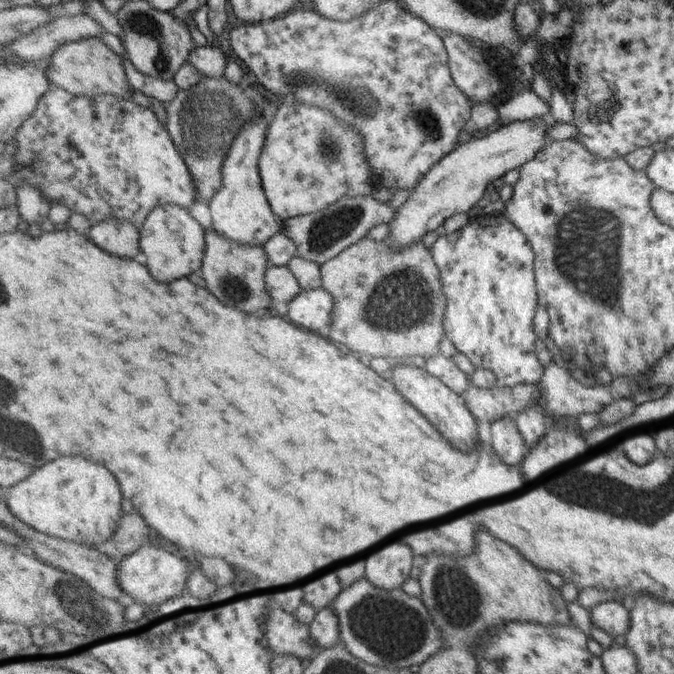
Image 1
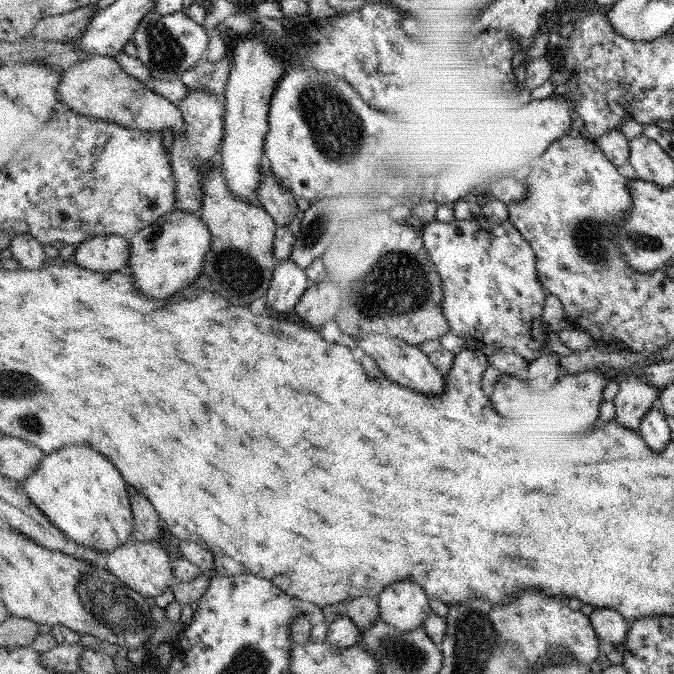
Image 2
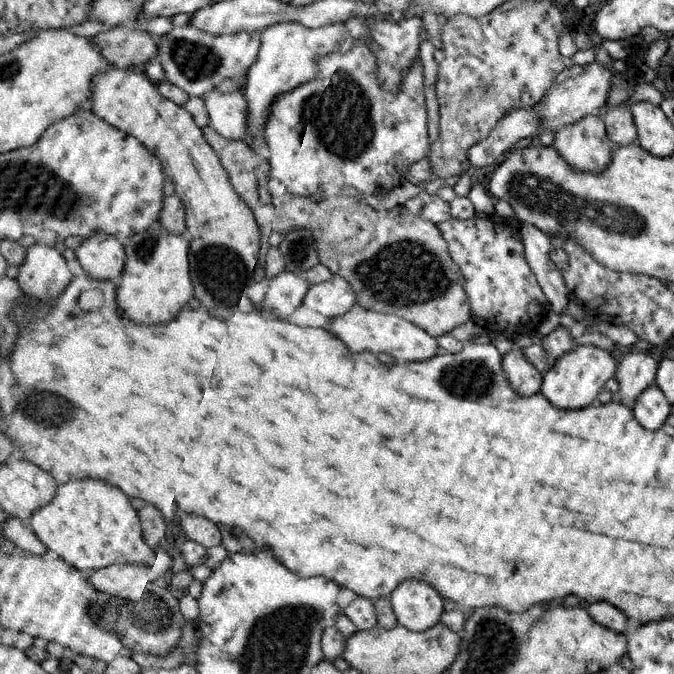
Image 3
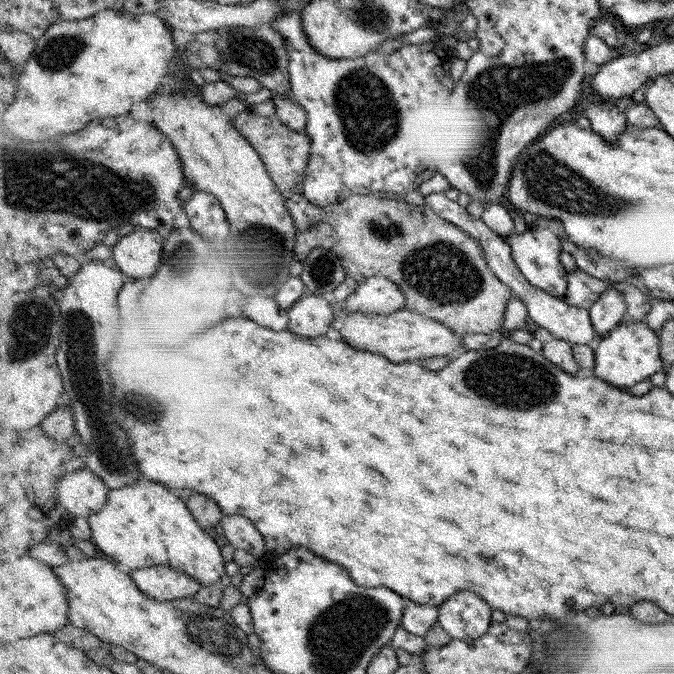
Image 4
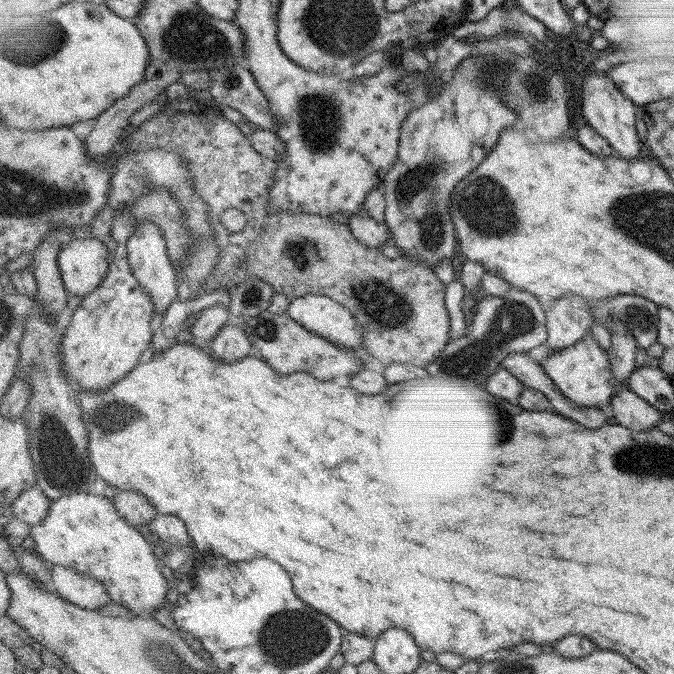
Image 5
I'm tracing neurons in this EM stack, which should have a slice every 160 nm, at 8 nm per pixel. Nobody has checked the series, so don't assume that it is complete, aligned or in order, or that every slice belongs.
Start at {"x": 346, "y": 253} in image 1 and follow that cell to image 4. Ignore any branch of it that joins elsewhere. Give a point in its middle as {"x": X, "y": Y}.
{"x": 445, "y": 272}

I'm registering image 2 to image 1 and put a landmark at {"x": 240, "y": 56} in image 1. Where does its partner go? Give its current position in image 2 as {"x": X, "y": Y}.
{"x": 236, "y": 36}

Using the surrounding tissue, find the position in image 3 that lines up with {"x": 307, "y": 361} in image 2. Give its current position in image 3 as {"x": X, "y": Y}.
{"x": 316, "y": 345}

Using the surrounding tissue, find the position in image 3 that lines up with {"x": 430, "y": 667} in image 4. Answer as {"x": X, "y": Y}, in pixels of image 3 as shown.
{"x": 382, "y": 665}

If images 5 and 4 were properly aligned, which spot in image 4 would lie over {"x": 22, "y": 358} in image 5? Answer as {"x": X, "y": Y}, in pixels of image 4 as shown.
{"x": 79, "y": 353}

